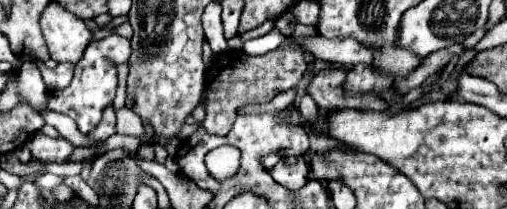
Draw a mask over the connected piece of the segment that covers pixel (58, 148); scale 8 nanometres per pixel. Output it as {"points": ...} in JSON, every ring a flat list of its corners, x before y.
{"points":[[32,135,28,141,28,149,32,151,34,159,38,161,48,161,48,163,68,163,72,155,72,143,64,141,62,137,50,139,44,135]]}

